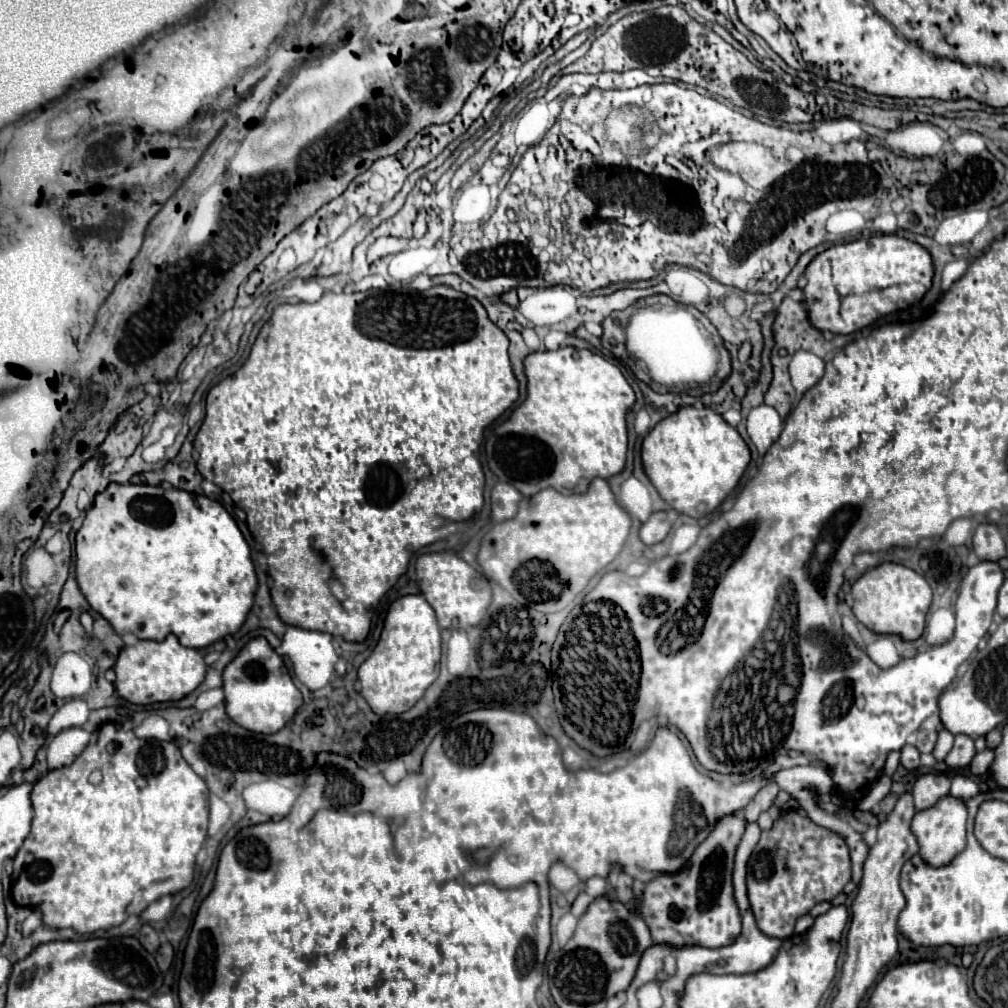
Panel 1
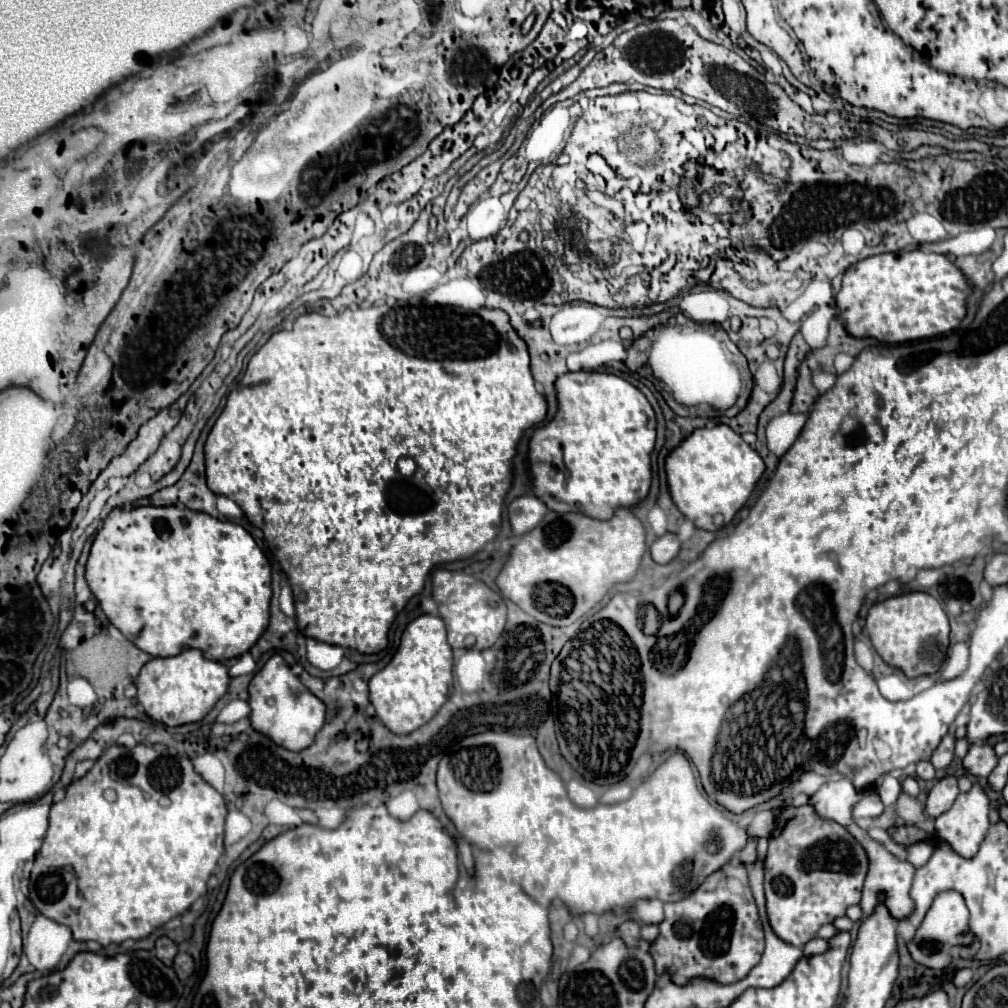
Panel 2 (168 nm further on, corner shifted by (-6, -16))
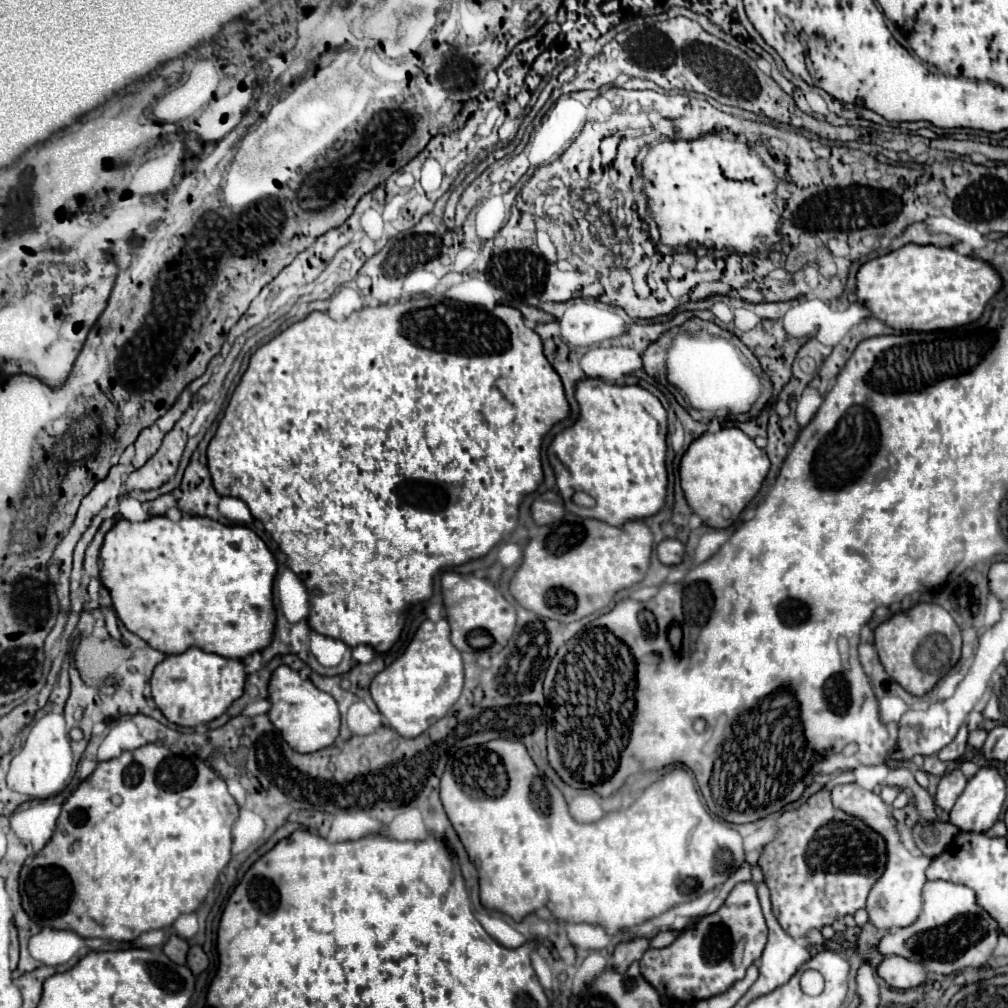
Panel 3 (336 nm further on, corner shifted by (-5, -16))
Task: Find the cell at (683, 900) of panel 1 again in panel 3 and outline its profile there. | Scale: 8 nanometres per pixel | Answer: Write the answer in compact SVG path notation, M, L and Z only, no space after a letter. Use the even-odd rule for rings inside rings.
M740 882L734 886L726 904L718 912L706 916L694 926L688 926L668 948L648 948L640 960L640 972L660 996L684 1004L698 1002L722 994L736 980L742 980L748 966L762 956L766 936L768 928L758 902L756 886L752 882Z

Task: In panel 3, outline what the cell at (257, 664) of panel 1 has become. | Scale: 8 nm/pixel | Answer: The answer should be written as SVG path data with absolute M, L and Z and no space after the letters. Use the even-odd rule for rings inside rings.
M276 668L276 676L272 676L272 692L268 696L272 702L270 720L284 734L284 740L300 754L316 752L330 746L340 734L340 710L336 700L318 690L310 680L302 680L296 670Z

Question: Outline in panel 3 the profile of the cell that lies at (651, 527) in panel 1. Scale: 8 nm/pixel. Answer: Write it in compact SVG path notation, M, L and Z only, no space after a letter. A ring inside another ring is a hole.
M666 538L658 544L656 548L656 554L660 558L662 564L666 566L676 566L682 562L682 556L684 556L684 544L680 540L674 540L674 538Z

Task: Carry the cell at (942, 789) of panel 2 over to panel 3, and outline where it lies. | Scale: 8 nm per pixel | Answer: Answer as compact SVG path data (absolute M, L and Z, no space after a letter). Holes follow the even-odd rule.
M952 770L948 774L942 776L940 784L938 784L938 792L936 792L936 804L944 810L952 810L954 802L958 800L958 796L962 794L964 786L966 786L966 778L962 774L962 770Z

